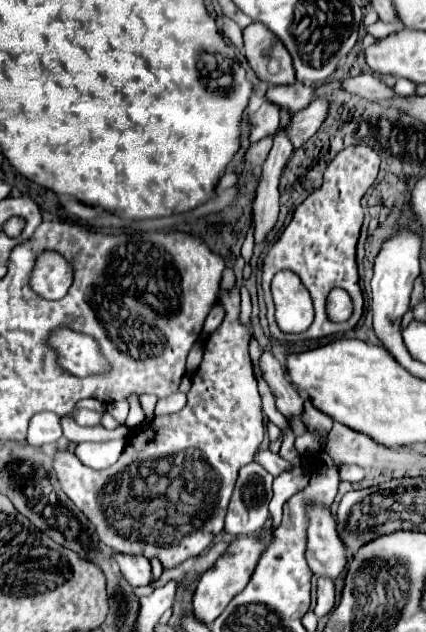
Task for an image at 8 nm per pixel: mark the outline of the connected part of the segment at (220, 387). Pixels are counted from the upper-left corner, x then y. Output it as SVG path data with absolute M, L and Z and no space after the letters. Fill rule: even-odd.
M239 289L219 291L217 303L225 309L223 323L205 341L203 361L193 375L187 405L179 413L155 417L143 431L133 433L119 461L105 471L85 467L71 451L57 453L55 457L55 473L61 489L95 525L101 541L119 553L145 555L147 559L159 557L163 567L175 567L189 557L201 555L211 545L213 537L223 531L223 519L237 473L243 465L253 461L253 455L263 441L261 397L249 357L253 331L239 321ZM159 499L171 499L171 505L153 505L151 513L151 501Z

